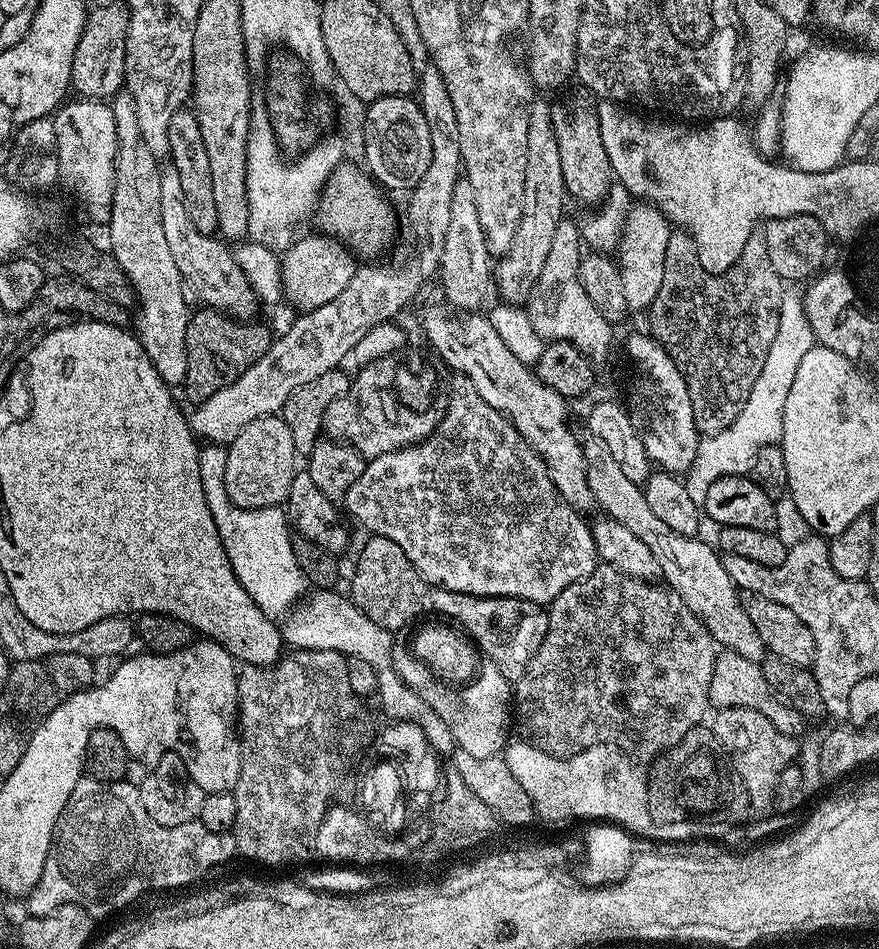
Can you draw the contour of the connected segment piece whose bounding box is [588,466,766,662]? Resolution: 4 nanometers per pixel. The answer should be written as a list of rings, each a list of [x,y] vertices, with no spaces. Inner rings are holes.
[[[593,467],[588,474],[588,488],[592,491],[593,501],[598,505],[598,508],[600,504],[601,510],[604,511],[601,513],[607,519],[626,526],[626,530],[630,530],[630,534],[634,534],[650,550],[650,554],[654,556],[660,567],[660,576],[662,580],[665,580],[663,583],[682,598],[684,605],[702,622],[702,626],[706,626],[713,641],[721,649],[738,654],[753,662],[763,661],[766,656],[764,643],[762,638],[758,638],[758,630],[754,630],[754,624],[748,618],[747,609],[736,598],[736,596],[738,597],[738,589],[736,583],[730,578],[730,574],[726,574],[721,553],[711,543],[708,543],[709,545],[703,544],[696,536],[683,536],[670,530],[670,526],[666,526],[666,522],[659,521],[650,510],[650,506],[646,506],[641,485],[626,478],[626,474],[622,474],[615,467],[607,467],[596,469]]]

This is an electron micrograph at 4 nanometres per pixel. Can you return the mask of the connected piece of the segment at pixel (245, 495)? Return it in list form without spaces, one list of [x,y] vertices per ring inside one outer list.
[[[279,415],[268,416],[262,419],[256,419],[252,424],[234,438],[232,444],[227,445],[228,458],[226,460],[226,490],[228,497],[240,508],[271,508],[283,505],[288,498],[290,486],[293,484],[293,478],[298,471],[296,451],[291,437],[289,427],[286,426],[283,417]]]

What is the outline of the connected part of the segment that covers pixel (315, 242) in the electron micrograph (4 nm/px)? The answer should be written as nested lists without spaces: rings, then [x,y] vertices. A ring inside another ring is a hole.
[[[323,234],[299,240],[283,253],[280,260],[280,281],[284,284],[284,300],[292,303],[301,313],[309,313],[325,306],[346,289],[354,271],[354,264],[344,257],[335,239]]]

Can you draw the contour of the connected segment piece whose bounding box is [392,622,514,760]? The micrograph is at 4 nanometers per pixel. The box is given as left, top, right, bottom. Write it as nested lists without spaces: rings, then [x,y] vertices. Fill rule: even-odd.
[[[424,622],[419,625],[421,628],[417,636],[412,630],[403,633],[404,652],[396,650],[392,653],[396,671],[400,673],[408,689],[416,696],[421,696],[424,703],[429,704],[433,712],[440,715],[442,722],[446,722],[446,726],[452,732],[455,747],[459,751],[474,754],[474,758],[479,760],[500,756],[510,740],[508,708],[510,712],[510,701],[514,692],[509,680],[501,674],[498,666],[494,666],[494,662],[478,654],[477,649],[455,627],[444,622],[436,622],[433,628],[428,624],[431,623]],[[436,644],[444,644],[445,650],[452,652],[445,664],[440,660],[431,664],[420,653],[434,651]]]

